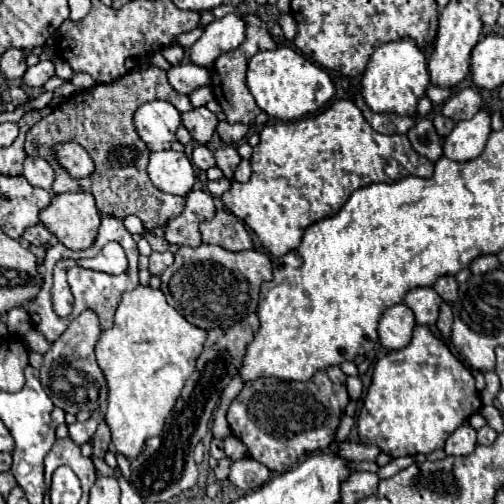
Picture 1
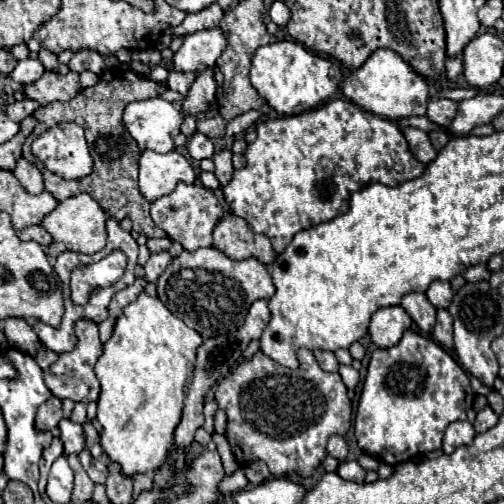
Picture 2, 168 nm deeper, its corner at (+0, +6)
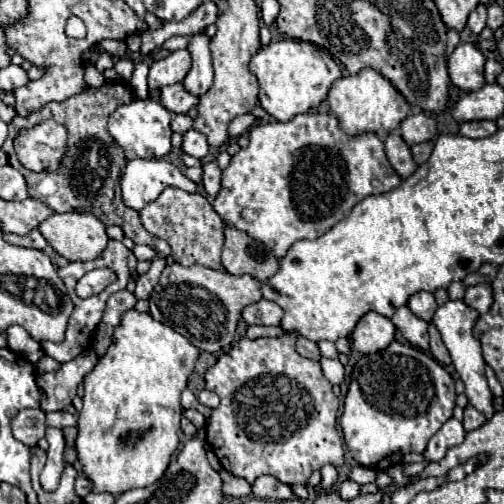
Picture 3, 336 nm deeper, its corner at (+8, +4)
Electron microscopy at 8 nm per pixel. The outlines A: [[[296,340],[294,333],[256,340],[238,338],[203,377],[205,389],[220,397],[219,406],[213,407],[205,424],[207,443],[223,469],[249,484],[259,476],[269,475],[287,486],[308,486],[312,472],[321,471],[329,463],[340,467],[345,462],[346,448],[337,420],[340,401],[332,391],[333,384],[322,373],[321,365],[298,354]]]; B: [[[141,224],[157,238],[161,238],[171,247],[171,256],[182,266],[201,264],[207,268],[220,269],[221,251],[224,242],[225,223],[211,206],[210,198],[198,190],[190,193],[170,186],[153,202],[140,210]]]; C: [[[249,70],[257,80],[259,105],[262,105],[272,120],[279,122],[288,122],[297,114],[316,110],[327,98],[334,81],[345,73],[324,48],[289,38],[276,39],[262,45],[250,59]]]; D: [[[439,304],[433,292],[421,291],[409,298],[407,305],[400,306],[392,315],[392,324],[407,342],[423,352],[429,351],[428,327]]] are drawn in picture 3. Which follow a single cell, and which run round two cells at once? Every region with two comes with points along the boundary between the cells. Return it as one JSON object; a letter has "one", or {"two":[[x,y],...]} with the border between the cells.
{"A":"one","B":"one","C":"one","D":{"two":[[407,304],[407,307],[417,317],[421,317],[428,323]]}}

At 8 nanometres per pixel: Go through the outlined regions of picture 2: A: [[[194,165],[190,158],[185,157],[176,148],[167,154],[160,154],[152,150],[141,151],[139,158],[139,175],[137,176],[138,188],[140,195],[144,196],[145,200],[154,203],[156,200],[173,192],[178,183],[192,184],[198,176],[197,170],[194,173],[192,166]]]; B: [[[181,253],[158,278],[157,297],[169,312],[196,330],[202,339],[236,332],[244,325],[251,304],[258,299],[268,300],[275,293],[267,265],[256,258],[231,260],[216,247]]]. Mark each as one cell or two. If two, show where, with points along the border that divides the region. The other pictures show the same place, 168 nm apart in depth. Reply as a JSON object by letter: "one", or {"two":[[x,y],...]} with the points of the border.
{"A":"one","B":"one"}

